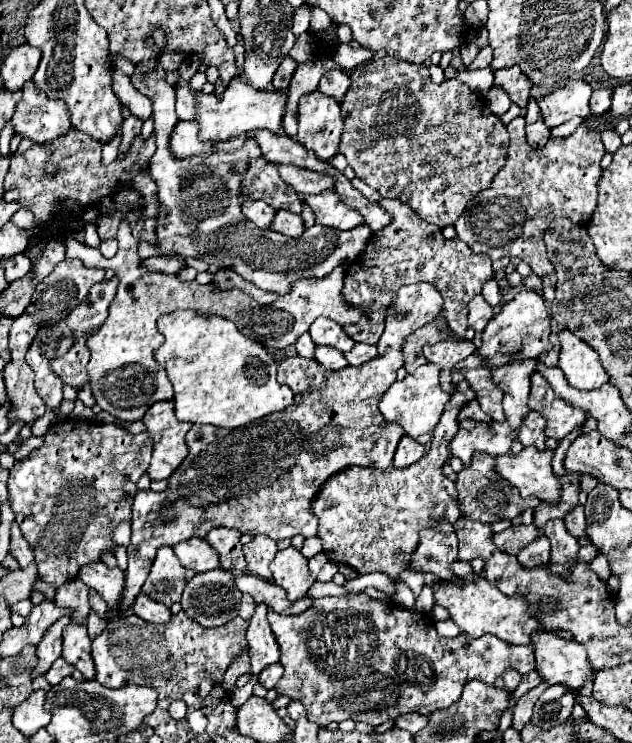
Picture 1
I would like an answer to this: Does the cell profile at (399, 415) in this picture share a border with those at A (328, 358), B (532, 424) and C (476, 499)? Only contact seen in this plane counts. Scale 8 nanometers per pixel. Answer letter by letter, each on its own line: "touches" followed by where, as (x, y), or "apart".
A: apart
B: apart
C: apart

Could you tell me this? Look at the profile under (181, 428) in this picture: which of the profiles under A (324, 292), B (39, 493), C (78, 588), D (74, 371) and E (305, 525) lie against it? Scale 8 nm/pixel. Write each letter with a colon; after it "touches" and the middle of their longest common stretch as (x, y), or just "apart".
A: touches (153, 404)
B: touches (152, 448)
C: apart
D: apart
E: touches (186, 455)

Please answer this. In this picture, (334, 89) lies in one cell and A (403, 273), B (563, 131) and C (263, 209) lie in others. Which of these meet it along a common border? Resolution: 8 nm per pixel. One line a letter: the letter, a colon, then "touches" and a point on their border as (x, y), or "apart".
A: apart
B: apart
C: apart

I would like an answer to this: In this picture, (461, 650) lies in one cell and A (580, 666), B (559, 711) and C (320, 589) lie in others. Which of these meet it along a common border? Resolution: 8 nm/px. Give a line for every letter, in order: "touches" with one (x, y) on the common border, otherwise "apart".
A: touches (534, 656)
B: apart
C: touches (331, 596)

